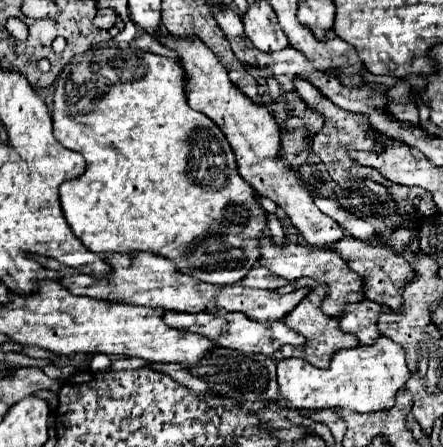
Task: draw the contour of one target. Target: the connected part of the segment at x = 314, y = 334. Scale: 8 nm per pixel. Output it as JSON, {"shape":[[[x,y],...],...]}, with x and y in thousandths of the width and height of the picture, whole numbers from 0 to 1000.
{"shape":[[[713,629],[709,638],[695,638],[695,642],[700,642],[695,669],[682,673],[682,678],[677,678],[655,705],[646,705],[646,714],[637,714],[637,718],[641,718],[650,732],[659,732],[664,740],[673,740],[673,745],[682,745],[682,749],[691,754],[691,772],[664,776],[659,799],[682,799],[686,808],[704,812],[709,821],[736,826],[736,821],[740,821],[740,808],[745,808],[745,799],[749,799],[754,785],[777,781],[777,776],[799,776],[808,763],[804,763],[804,754],[772,745],[772,740],[763,736],[754,709],[740,709],[740,705],[727,700],[722,678],[727,678],[727,669],[736,664],[736,642],[731,642],[727,633],[718,633],[718,629]]]}

